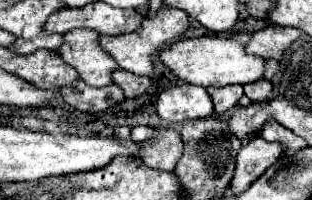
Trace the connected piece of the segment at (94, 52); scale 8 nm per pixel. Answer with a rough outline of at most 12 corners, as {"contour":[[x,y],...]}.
{"contour":[[65,33],[63,61],[93,87],[113,83],[117,61],[101,49],[99,33]]}

